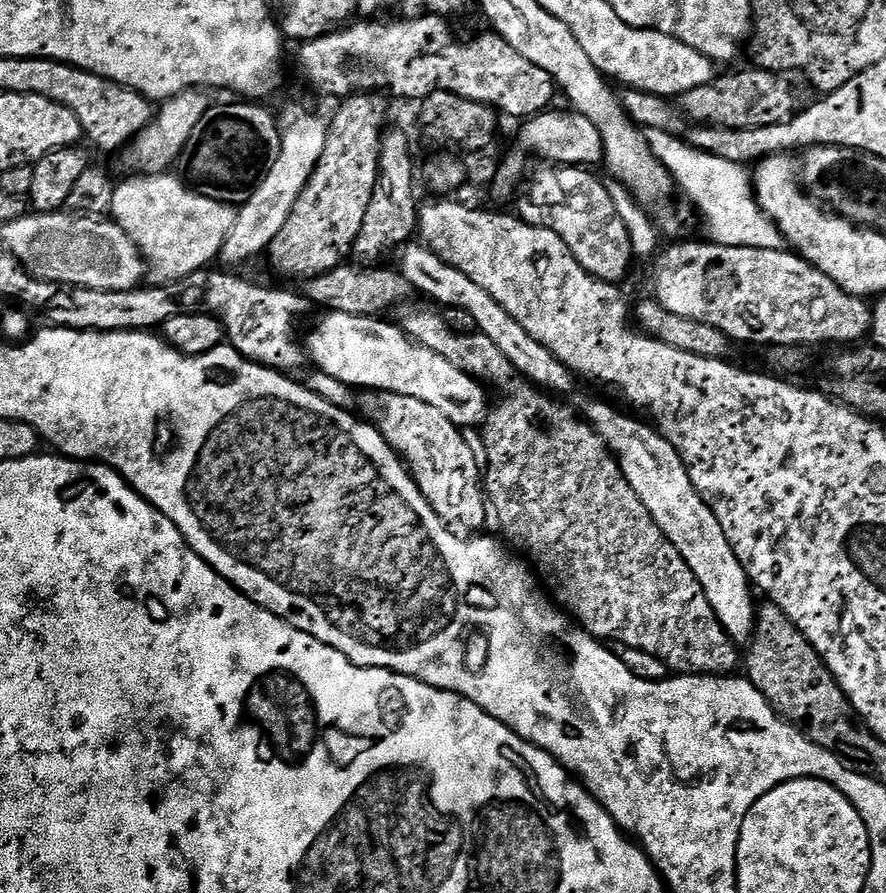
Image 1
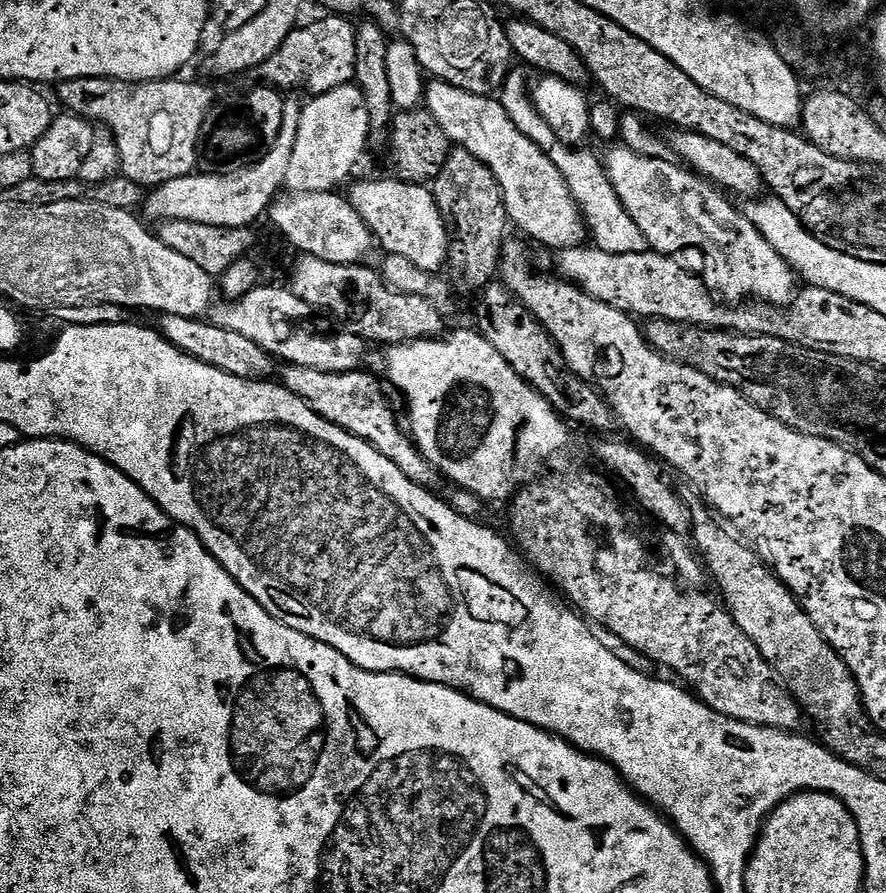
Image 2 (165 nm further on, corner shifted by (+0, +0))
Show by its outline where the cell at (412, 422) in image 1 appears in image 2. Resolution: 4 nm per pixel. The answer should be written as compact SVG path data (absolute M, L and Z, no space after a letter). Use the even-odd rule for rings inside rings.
M285 363L282 368L282 383L286 390L306 401L319 416L334 422L334 426L346 430L352 436L362 438L367 444L374 446L378 454L390 458L390 462L394 462L394 466L398 466L402 474L410 478L410 482L429 490L435 489L435 484L442 480L440 473L421 454L405 425L396 421L396 412L392 409L391 402L384 397L383 390L376 385L375 376L364 371L359 368L342 373L320 373L309 367Z

